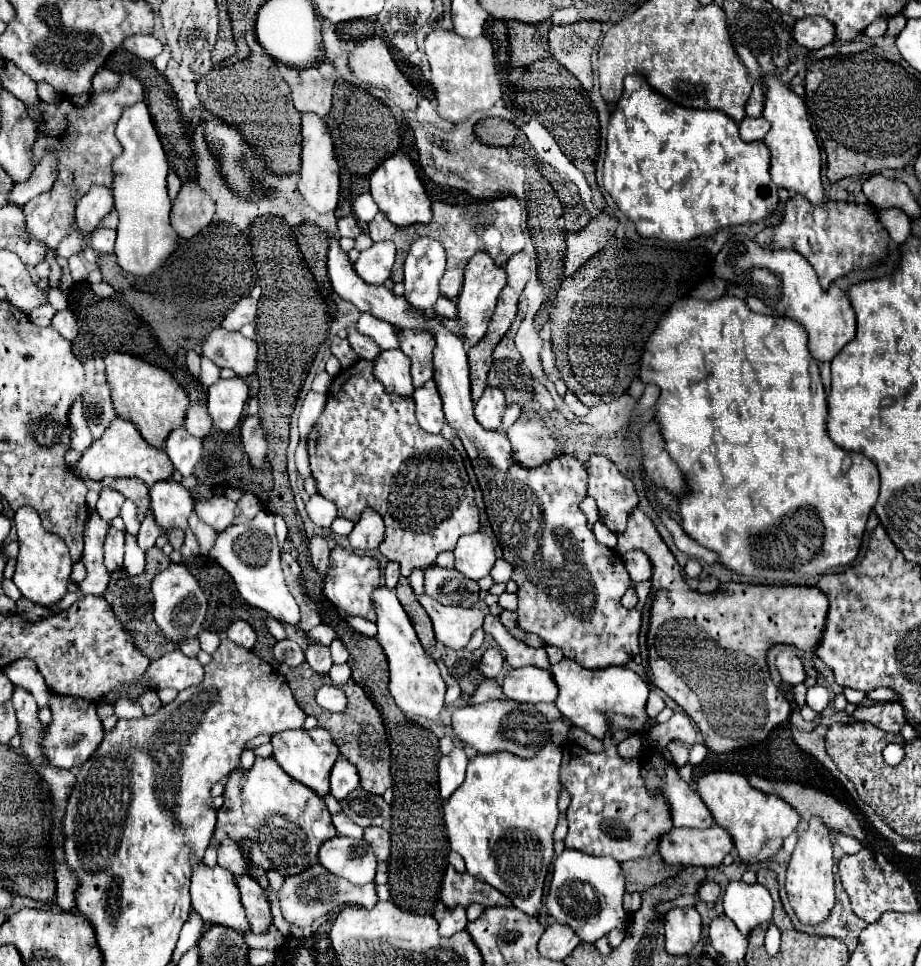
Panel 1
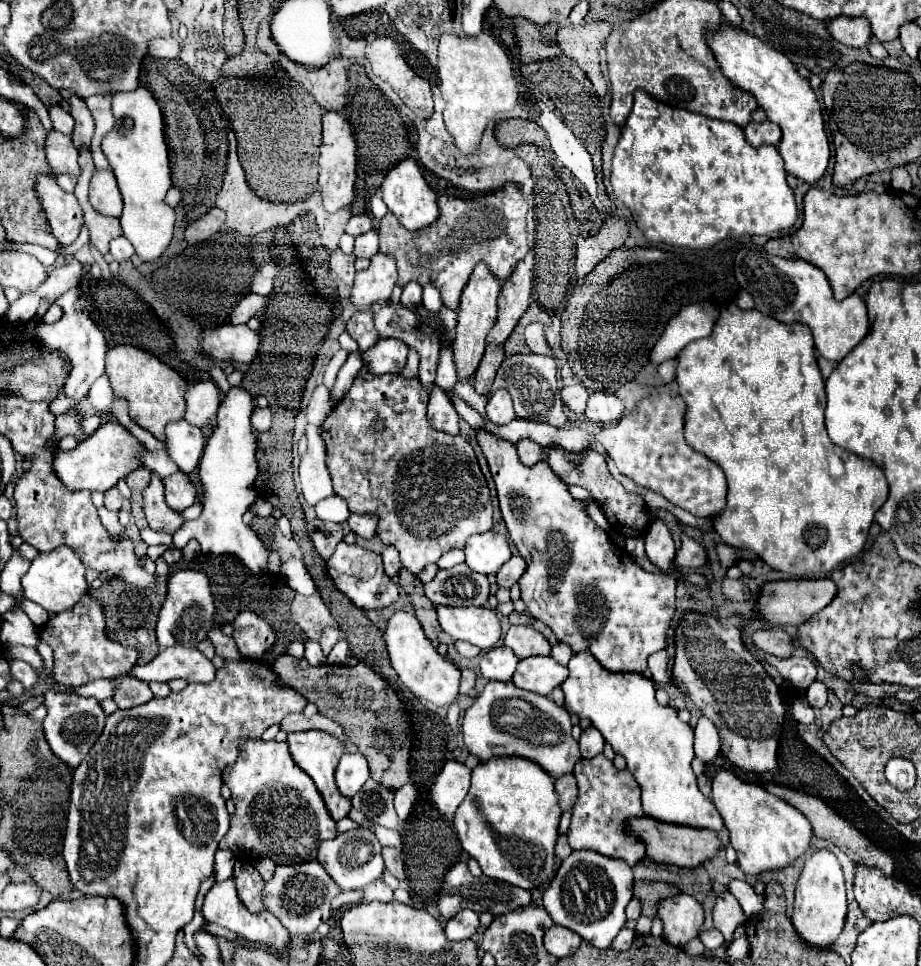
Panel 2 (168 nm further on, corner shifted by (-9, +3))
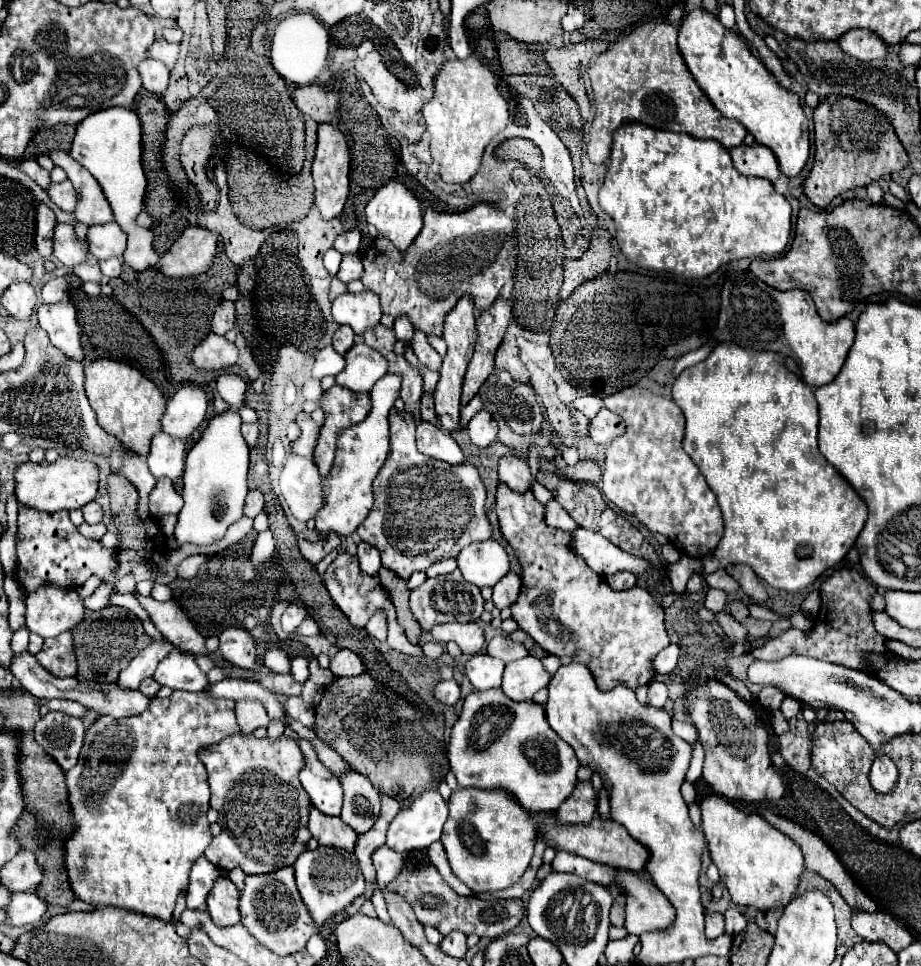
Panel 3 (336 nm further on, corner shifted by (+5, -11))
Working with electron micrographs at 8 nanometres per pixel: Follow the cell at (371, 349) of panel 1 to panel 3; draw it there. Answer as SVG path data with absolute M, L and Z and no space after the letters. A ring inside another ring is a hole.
M340 326L340 328L336 330L334 338L332 338L332 346L334 346L336 352L342 354L342 356L344 356L344 352L348 352L348 350L354 346L354 342L356 342L356 334L354 334L354 330L352 330L350 326Z

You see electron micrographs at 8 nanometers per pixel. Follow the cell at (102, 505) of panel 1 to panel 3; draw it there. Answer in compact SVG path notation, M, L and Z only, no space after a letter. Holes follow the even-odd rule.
M98 502L86 504L86 506L82 508L82 512L84 512L84 520L86 520L88 524L98 524L98 522L102 522L104 510L102 510L102 506L100 506Z

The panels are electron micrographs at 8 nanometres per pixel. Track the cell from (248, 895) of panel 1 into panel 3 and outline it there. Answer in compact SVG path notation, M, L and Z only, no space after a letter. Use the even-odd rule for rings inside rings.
M228 878L216 880L216 884L206 900L206 906L208 906L212 920L218 926L238 924L240 922L238 900L240 900L240 892L238 892L238 888L234 888L234 884Z

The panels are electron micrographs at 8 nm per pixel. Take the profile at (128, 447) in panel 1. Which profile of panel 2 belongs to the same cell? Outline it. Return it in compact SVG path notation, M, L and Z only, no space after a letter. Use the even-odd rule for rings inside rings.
M106 422L102 424L90 438L80 442L74 450L56 450L56 456L52 460L54 474L60 478L60 482L68 490L98 490L106 492L116 486L116 482L130 474L134 468L140 468L136 454L140 452L140 442L118 422Z

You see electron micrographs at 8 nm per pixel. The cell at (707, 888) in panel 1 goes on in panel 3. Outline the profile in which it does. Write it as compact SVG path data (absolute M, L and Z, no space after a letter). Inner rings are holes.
M708 912L706 914L706 938L718 938L724 934L724 914L722 912Z

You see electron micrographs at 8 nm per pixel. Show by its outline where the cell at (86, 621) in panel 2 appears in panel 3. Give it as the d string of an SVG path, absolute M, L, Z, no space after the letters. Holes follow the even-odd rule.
M62 632L62 636L44 640L44 646L36 654L36 658L40 660L42 668L46 668L52 676L66 678L78 674L72 632Z

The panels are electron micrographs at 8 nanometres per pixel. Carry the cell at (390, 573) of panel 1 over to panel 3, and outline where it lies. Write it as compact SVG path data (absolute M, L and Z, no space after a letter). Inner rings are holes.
M366 542L358 544L358 560L360 560L360 570L368 576L376 576L378 568L382 566L380 564L380 554L376 552L376 548L366 544Z

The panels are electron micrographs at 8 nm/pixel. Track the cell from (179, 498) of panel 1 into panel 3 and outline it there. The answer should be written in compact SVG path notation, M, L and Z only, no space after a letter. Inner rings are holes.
M162 478L156 482L154 490L150 492L150 514L154 518L162 518L166 514L176 514L182 508L184 500L182 496L174 490L172 482Z

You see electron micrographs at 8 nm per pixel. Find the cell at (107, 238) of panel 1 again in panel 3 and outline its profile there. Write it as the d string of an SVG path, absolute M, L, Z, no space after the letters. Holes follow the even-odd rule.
M106 258L100 260L100 270L106 278L116 278L122 272L122 260L120 258Z

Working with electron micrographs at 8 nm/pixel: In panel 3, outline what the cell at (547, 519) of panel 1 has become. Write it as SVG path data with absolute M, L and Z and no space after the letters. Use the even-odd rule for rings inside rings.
M508 484L496 488L496 514L502 538L512 546L522 568L522 590L510 606L512 618L536 644L548 654L560 658L562 664L582 662L594 676L602 692L626 686L636 690L646 686L654 676L650 662L670 644L664 628L664 610L654 596L634 586L630 590L614 590L606 578L600 578L582 556L570 552L570 532L562 532L544 524L546 506L540 504L532 490L518 494Z

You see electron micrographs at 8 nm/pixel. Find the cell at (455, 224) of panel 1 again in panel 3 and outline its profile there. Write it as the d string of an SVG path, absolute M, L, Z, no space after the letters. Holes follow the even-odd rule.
M480 202L478 206L466 210L466 212L436 212L426 210L424 212L424 228L420 236L410 244L406 252L402 252L400 262L390 264L390 242L386 238L376 238L374 244L364 252L364 276L362 282L366 288L374 290L380 296L382 312L398 318L402 314L408 314L414 328L422 330L424 334L436 334L442 336L442 324L444 316L456 306L456 300L464 294L470 294L478 308L486 310L494 304L498 298L502 286L512 280L512 264L508 262L508 250L514 238L514 222L508 218L502 210L498 210L494 204Z

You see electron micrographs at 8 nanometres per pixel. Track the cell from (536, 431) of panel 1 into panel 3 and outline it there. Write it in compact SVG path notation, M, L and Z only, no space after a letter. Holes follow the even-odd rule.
M514 454L502 456L498 462L498 476L500 482L508 484L516 492L526 492L530 490L530 468L524 458L518 458Z

